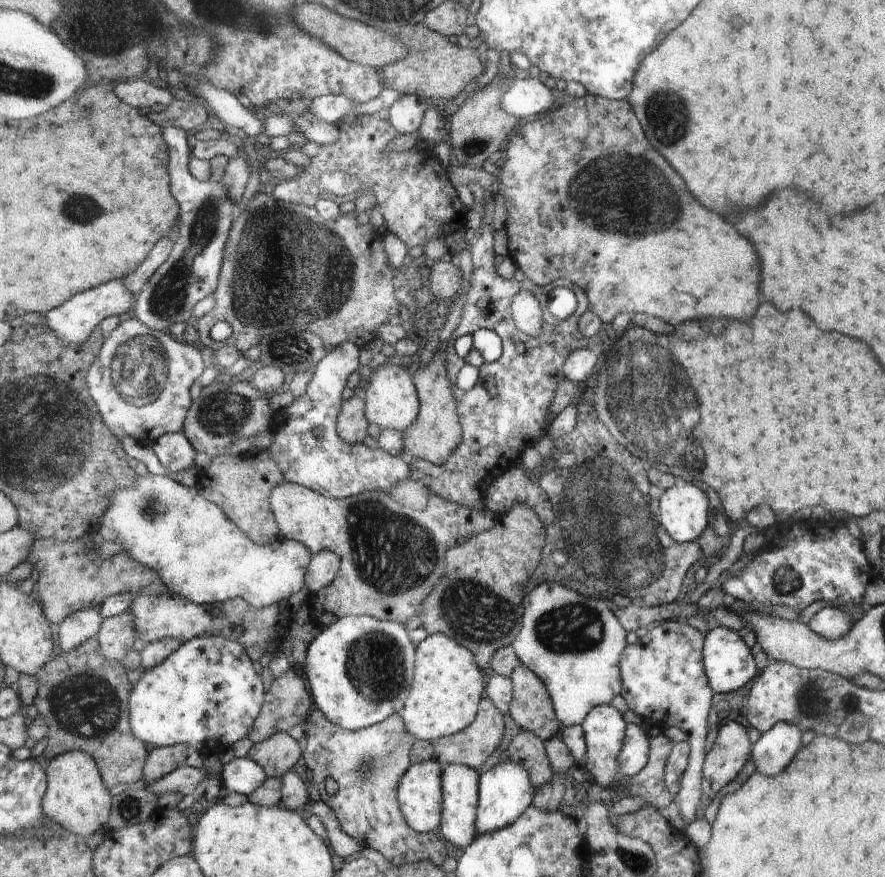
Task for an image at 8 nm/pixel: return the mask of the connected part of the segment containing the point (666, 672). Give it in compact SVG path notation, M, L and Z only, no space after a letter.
M670 620L658 624L656 628L648 630L638 642L630 644L623 651L624 658L624 694L622 698L629 710L633 710L638 716L664 719L669 727L676 727L688 733L687 743L691 747L690 761L686 773L683 775L682 785L674 800L679 806L679 812L684 824L692 822L702 811L702 762L706 758L704 740L708 734L708 712L712 704L712 688L708 686L707 674L704 674L706 665L703 663L703 646L706 638L692 626L679 620Z

